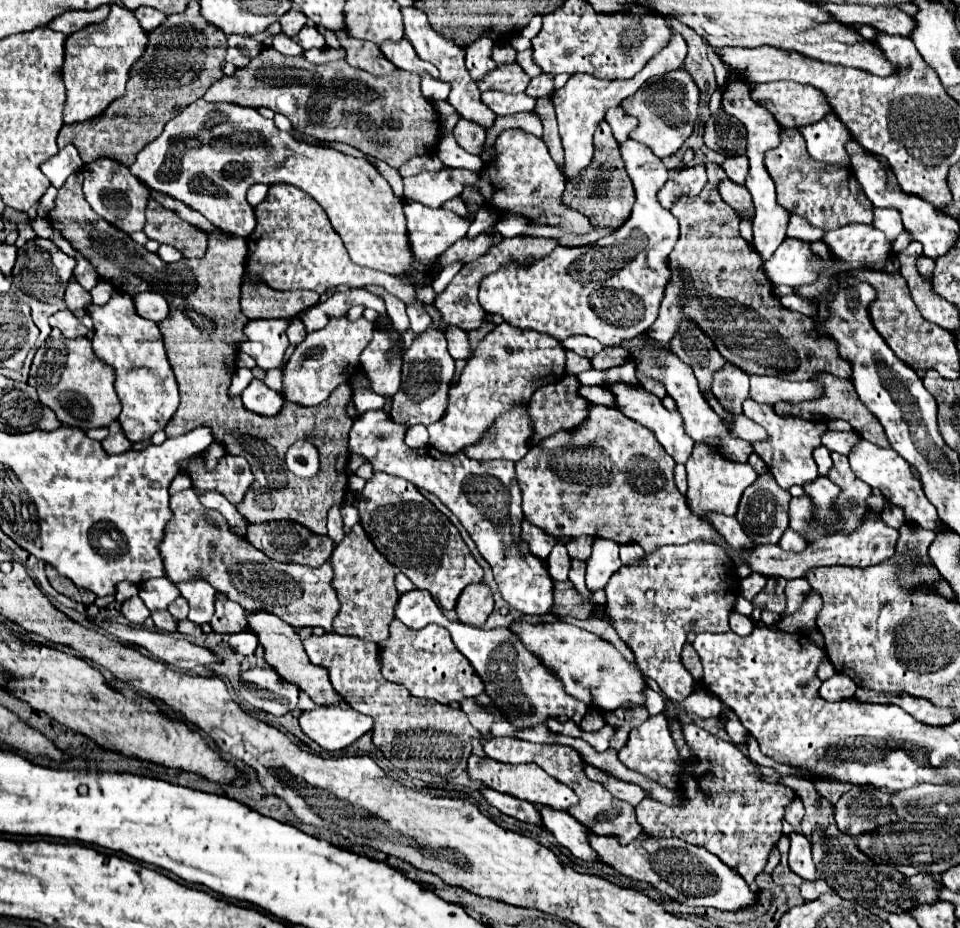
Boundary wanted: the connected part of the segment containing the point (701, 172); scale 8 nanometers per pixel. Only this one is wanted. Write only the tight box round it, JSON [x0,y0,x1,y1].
[659,166,707,210]

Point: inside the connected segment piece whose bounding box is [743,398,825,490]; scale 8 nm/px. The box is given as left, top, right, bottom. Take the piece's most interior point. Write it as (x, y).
(790, 440)

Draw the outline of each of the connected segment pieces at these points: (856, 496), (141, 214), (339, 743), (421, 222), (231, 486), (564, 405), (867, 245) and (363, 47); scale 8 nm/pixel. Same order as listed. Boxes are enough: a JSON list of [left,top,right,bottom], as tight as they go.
[[829,452,871,534],[83,158,149,234],[299,706,373,752],[405,200,475,262],[183,456,253,504],[527,376,591,448],[797,224,891,300],[341,36,397,76]]

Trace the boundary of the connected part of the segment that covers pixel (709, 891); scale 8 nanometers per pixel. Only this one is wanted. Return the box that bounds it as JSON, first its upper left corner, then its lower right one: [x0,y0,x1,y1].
[589,834,755,910]

